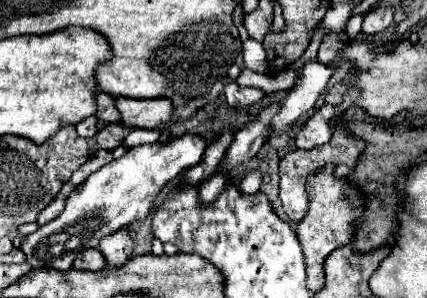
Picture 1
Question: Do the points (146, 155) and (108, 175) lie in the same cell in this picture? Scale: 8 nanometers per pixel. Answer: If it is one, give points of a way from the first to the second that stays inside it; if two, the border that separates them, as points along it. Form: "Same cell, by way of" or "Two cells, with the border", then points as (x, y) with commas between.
Same cell, by way of (130, 168)

